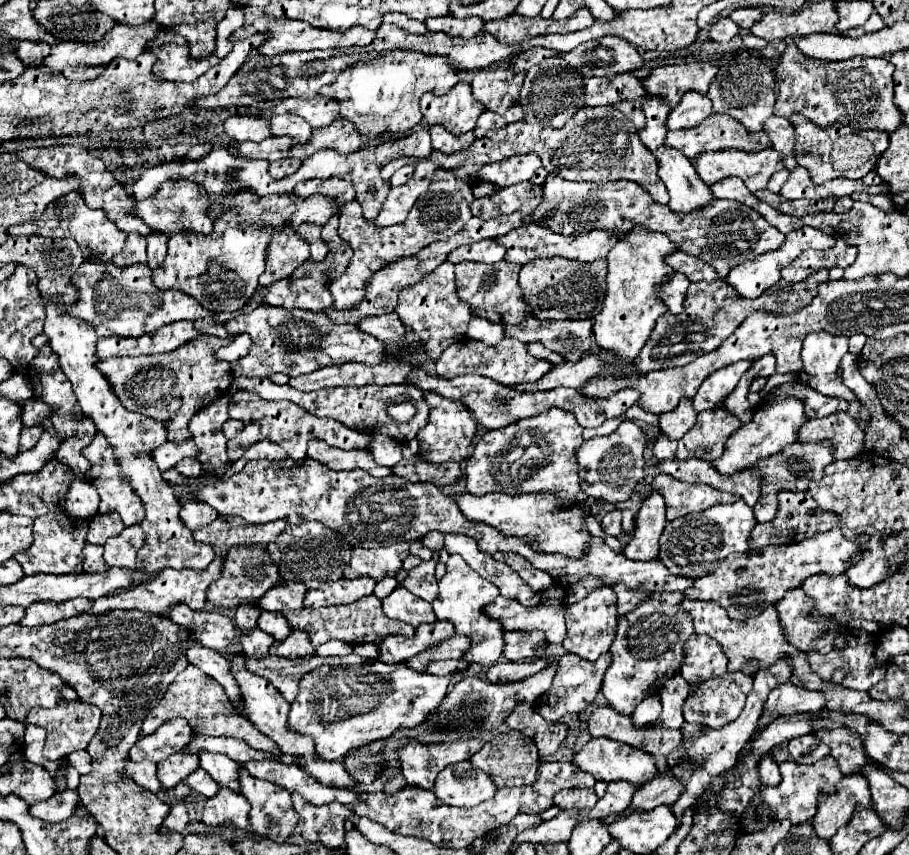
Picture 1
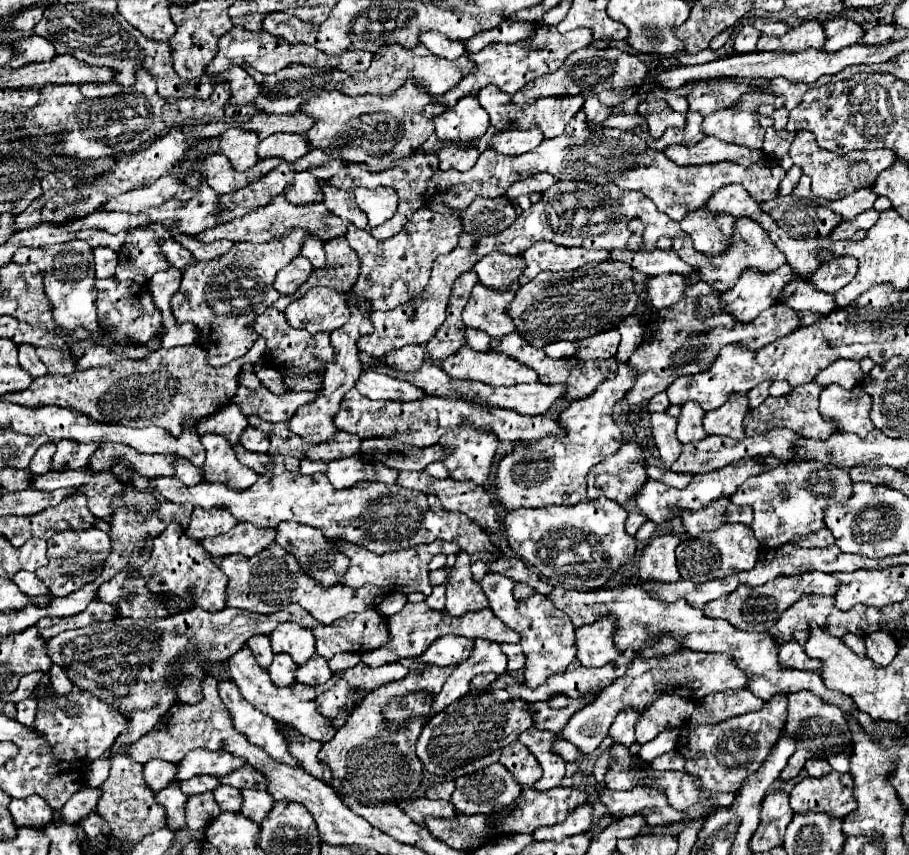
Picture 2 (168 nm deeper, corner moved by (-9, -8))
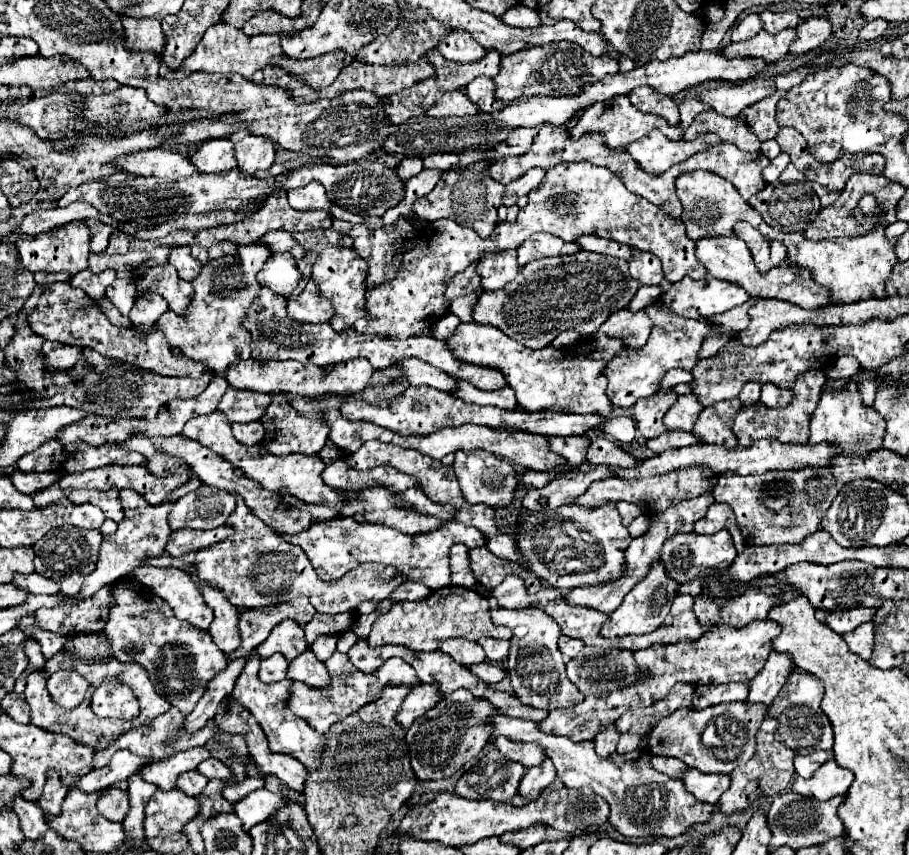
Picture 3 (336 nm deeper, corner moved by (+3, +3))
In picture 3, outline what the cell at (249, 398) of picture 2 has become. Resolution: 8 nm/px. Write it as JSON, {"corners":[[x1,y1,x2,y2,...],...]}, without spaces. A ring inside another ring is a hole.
{"corners":[[228,388,226,394,222,396,220,404,218,404,218,410,222,414,226,414,230,424,234,424,234,422,254,422,254,420,262,418,262,414,266,412,270,402,272,402,270,394]]}

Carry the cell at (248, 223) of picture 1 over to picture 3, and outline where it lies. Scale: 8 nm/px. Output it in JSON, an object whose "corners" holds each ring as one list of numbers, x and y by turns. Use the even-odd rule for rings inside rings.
{"corners":[[248,244,238,248,236,258,224,256,206,264,202,272,192,280,194,298,186,310,186,316,178,316,168,310,156,322,156,326,168,338,168,346,172,350,180,350,188,358,206,360,216,372,224,372,226,366,234,360,248,360,250,334,240,326,240,322,246,316,248,304,252,304,260,290,256,274,270,256,270,248,260,244]]}

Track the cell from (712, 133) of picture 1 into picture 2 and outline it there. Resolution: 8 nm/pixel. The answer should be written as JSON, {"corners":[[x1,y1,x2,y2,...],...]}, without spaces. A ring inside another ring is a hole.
{"corners":[[704,137,704,141,696,145,668,145,664,155,676,165,700,165,700,163,716,163,716,161,732,161,744,167,756,165,764,159,762,149,748,149,744,145,732,145,720,141,718,137]]}

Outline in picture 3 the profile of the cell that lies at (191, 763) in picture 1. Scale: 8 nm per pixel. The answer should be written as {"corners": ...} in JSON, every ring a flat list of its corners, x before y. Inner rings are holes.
{"corners":[[192,770,192,772,182,774,182,776,178,778,178,784,176,784,176,786,178,786,178,790,182,790,186,796,198,798,206,784,208,784,208,782,206,782,206,778,204,778,200,772]]}

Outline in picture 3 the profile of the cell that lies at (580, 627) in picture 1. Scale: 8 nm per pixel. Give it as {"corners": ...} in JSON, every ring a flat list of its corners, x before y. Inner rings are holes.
{"corners":[[562,636,560,642,558,642,558,646,560,646,560,652,562,652,564,656,574,658,574,656,584,648,584,642,580,642,580,640,576,640,576,638,566,638,566,636]]}

